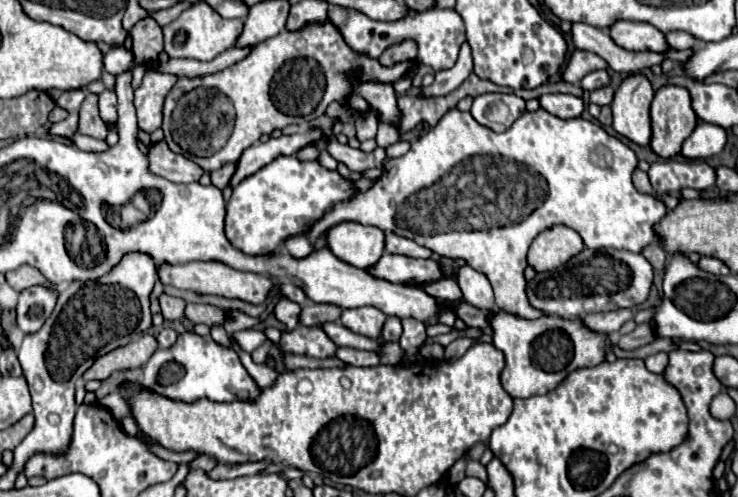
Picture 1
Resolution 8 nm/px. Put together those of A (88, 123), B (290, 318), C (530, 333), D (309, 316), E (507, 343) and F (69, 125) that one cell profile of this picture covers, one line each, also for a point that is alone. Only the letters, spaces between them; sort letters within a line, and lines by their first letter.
A
B
C E
D
F

